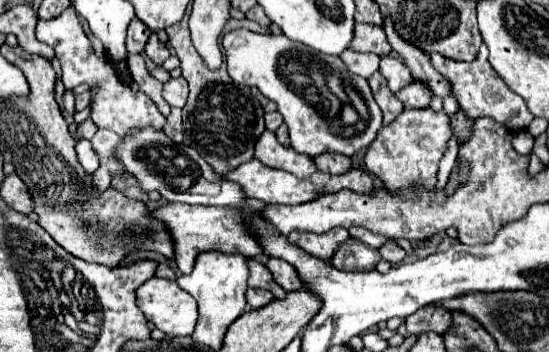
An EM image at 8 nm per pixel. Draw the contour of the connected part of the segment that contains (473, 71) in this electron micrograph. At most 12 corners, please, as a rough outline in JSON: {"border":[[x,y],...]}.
{"border":[[487,47],[475,61],[431,53],[471,119],[493,117],[511,131],[533,113],[499,79]]}

